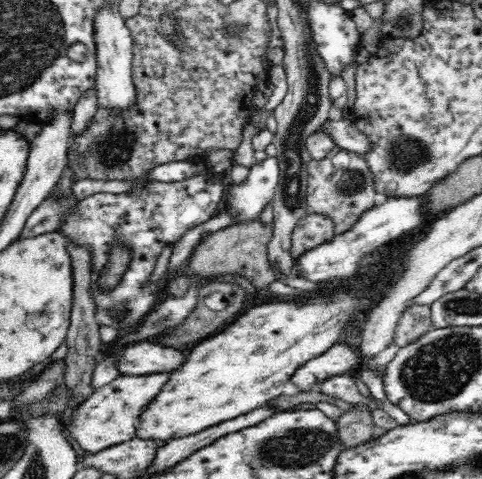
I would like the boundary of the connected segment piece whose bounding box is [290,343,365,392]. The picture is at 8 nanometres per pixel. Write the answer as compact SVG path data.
M338 343L322 356L308 360L304 367L294 372L290 381L307 392L329 376L356 373L364 364L357 348L348 343Z

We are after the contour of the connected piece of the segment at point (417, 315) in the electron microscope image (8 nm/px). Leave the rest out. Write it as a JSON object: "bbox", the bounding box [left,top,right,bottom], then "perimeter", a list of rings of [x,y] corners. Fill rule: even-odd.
{"bbox":[393,305,431,347],"perimeter":[[[414,305],[399,318],[393,340],[400,347],[412,344],[431,325],[431,310],[428,305]]]}

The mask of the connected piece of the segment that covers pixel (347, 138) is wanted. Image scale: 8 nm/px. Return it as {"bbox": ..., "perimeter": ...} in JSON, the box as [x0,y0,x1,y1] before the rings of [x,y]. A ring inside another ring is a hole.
{"bbox":[317,118,370,155],"perimeter":[[[350,118],[339,121],[327,120],[317,132],[330,137],[336,146],[357,152],[359,155],[369,151],[370,141],[368,137],[355,130]]]}

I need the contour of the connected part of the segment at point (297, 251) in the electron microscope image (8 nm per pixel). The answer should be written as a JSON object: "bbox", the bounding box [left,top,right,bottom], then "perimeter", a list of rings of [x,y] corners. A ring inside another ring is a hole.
{"bbox":[291,213,333,258],"perimeter":[[[309,213],[302,217],[292,232],[291,252],[294,258],[328,242],[333,234],[333,222],[322,215]]]}

